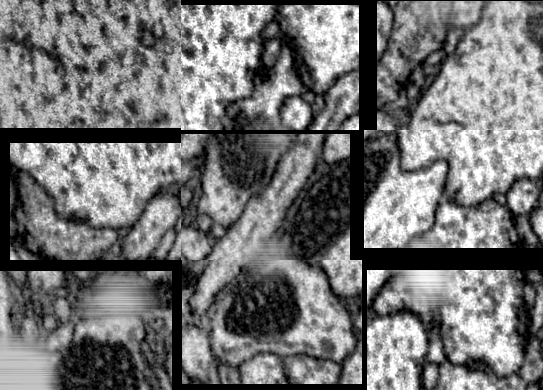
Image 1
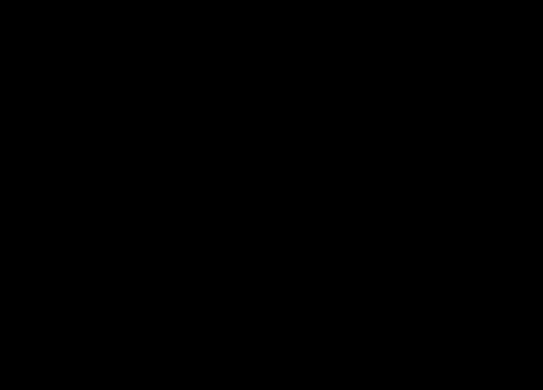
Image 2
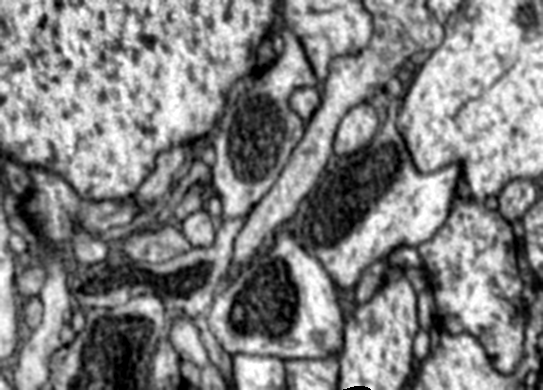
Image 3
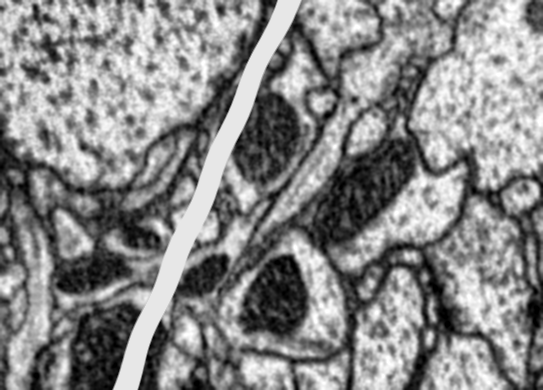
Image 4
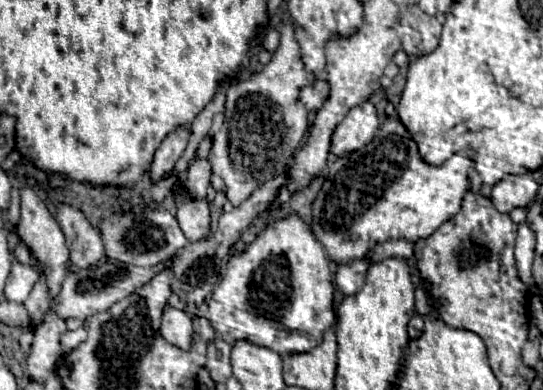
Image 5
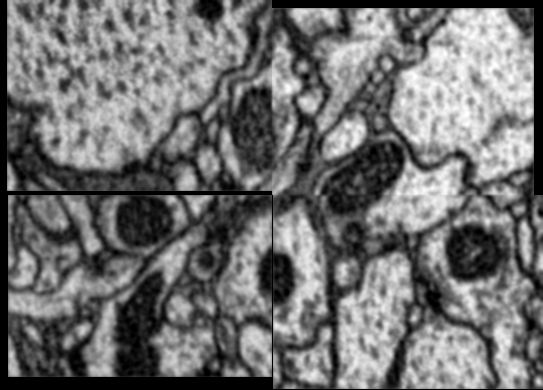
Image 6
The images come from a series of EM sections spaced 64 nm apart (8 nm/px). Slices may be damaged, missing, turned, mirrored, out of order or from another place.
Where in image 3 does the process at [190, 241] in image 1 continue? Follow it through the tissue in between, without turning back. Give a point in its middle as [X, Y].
[199, 230]

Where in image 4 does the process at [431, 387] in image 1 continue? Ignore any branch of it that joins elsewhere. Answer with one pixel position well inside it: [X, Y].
[430, 335]

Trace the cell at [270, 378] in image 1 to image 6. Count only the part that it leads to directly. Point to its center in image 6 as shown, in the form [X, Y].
[266, 353]

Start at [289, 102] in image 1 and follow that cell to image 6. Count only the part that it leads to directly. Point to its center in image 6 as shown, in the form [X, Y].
[309, 104]

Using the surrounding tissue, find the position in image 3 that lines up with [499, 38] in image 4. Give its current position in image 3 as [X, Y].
[490, 35]

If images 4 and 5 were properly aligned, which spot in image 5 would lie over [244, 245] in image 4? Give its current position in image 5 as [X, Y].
[236, 242]

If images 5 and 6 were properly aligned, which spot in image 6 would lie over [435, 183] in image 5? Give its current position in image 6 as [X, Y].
[426, 191]

